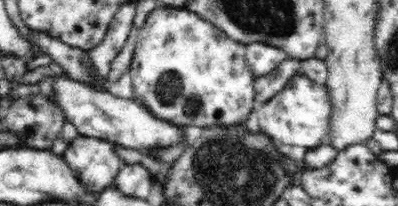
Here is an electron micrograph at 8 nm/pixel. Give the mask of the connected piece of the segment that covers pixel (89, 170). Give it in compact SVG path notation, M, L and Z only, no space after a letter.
M79 134L68 144L64 160L89 190L103 190L114 186L123 166L115 152L115 144L100 137Z

